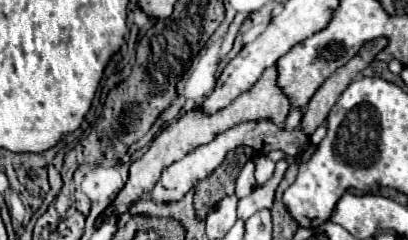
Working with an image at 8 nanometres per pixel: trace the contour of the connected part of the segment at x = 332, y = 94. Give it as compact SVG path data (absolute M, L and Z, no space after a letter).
M375 39L373 41L373 51L367 51L367 45L361 47L361 51L343 67L339 67L339 71L335 71L325 83L323 87L319 87L319 91L315 91L315 95L311 97L311 103L307 105L303 119L301 119L301 127L303 133L309 137L319 125L325 123L329 111L333 109L333 105L337 103L337 99L341 97L341 93L345 91L345 87L357 77L357 73L361 73L371 61L373 55L377 51L381 51L387 45L387 39Z

